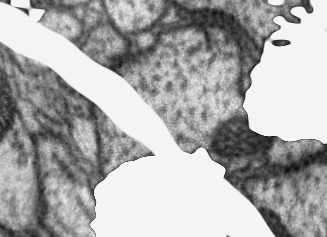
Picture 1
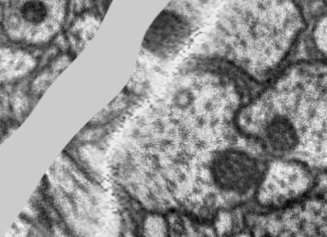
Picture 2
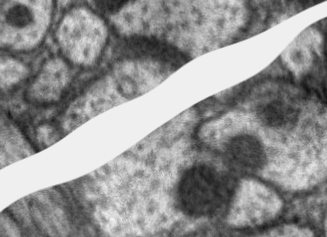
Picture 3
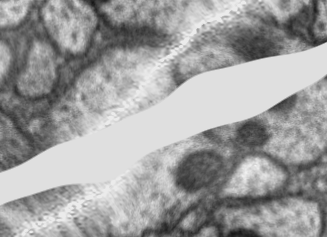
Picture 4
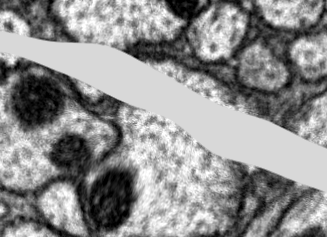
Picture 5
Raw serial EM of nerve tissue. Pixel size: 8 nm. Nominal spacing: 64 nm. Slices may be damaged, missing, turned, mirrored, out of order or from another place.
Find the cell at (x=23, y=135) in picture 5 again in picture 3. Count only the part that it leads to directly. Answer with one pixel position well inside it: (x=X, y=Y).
(x=284, y=136)

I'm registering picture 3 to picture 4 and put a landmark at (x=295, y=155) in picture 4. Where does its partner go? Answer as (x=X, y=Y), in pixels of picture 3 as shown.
(x=290, y=183)

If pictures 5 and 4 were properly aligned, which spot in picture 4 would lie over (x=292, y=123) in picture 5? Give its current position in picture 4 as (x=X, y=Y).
(x=6, y=124)

